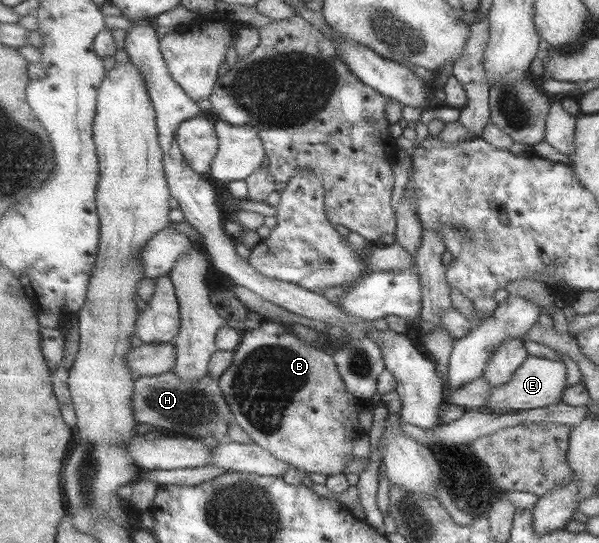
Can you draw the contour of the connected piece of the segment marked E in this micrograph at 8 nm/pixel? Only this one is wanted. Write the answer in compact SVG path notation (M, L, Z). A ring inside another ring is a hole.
M527 355L521 366L515 370L511 378L503 386L492 387L491 394L486 403L479 407L483 407L490 413L498 415L508 413L509 411L543 408L554 405L559 402L560 395L566 388L565 374L567 374L567 370L561 361Z

